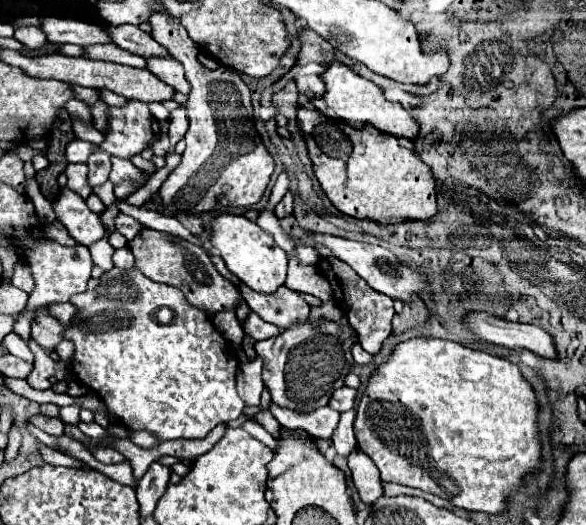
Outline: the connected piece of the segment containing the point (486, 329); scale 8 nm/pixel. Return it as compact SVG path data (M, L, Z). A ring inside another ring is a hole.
M471 312L465 322L477 336L481 336L481 340L507 348L529 350L543 358L557 358L555 340L539 326L507 322L487 312Z

